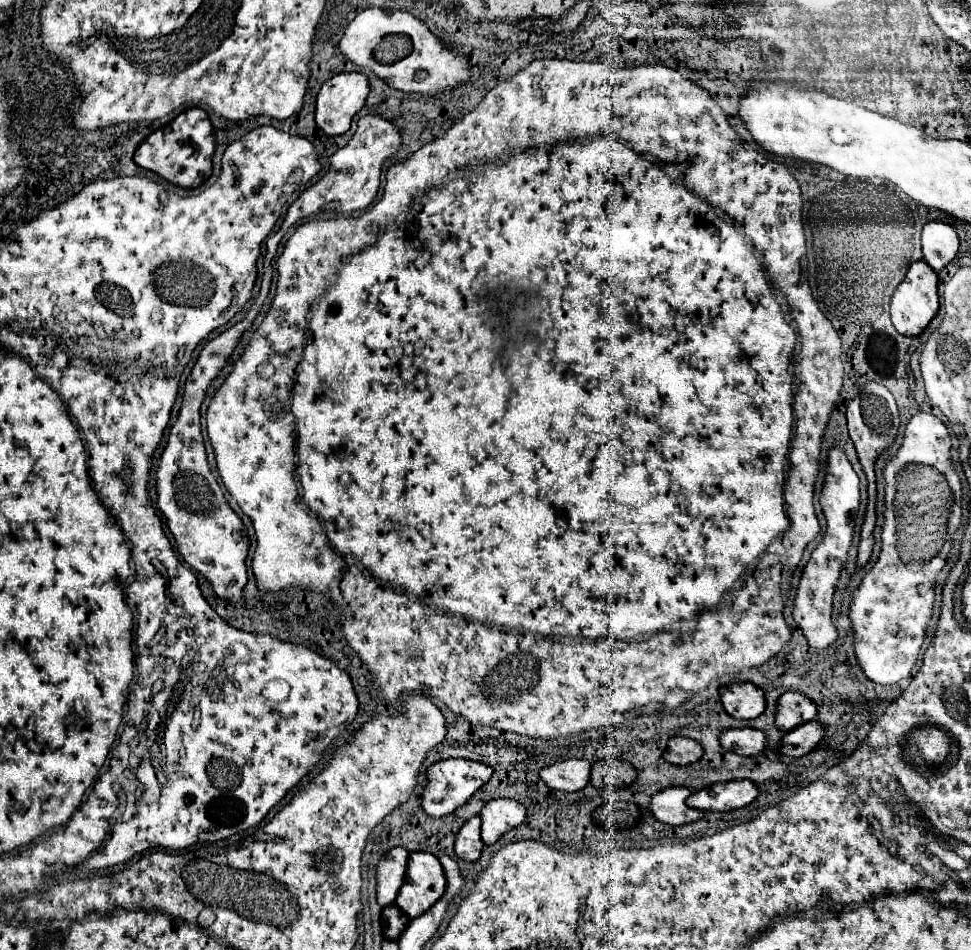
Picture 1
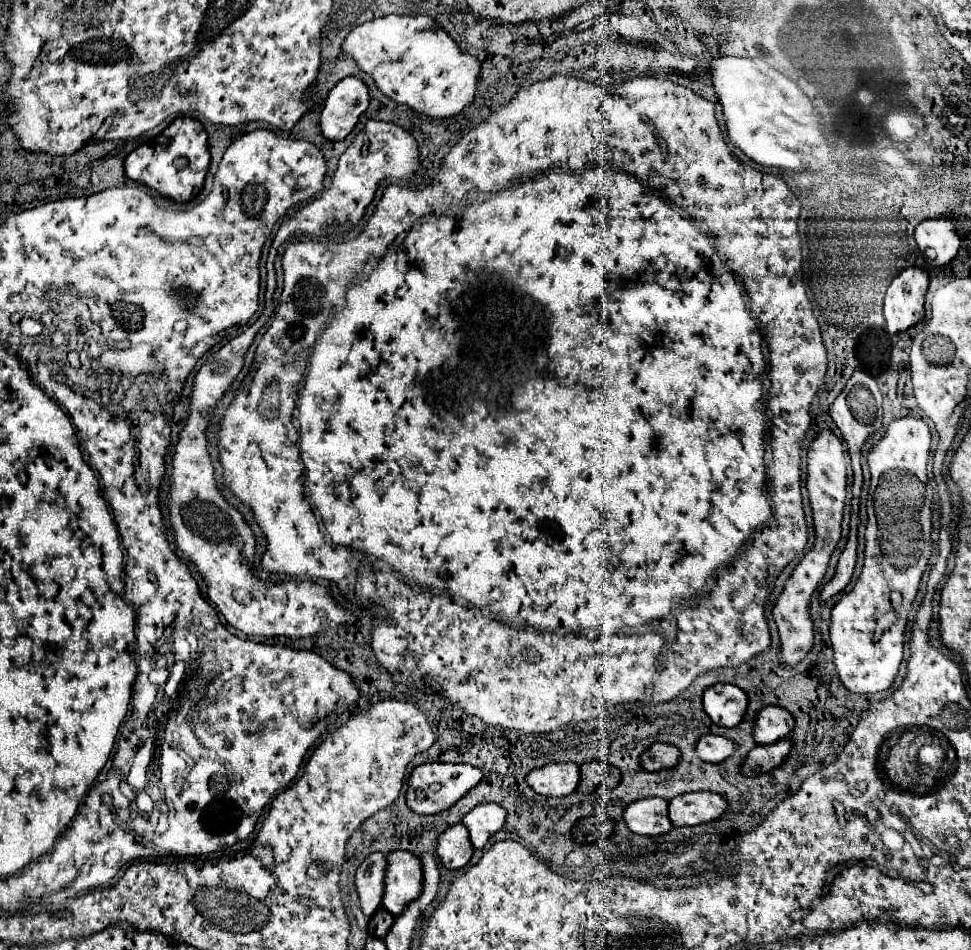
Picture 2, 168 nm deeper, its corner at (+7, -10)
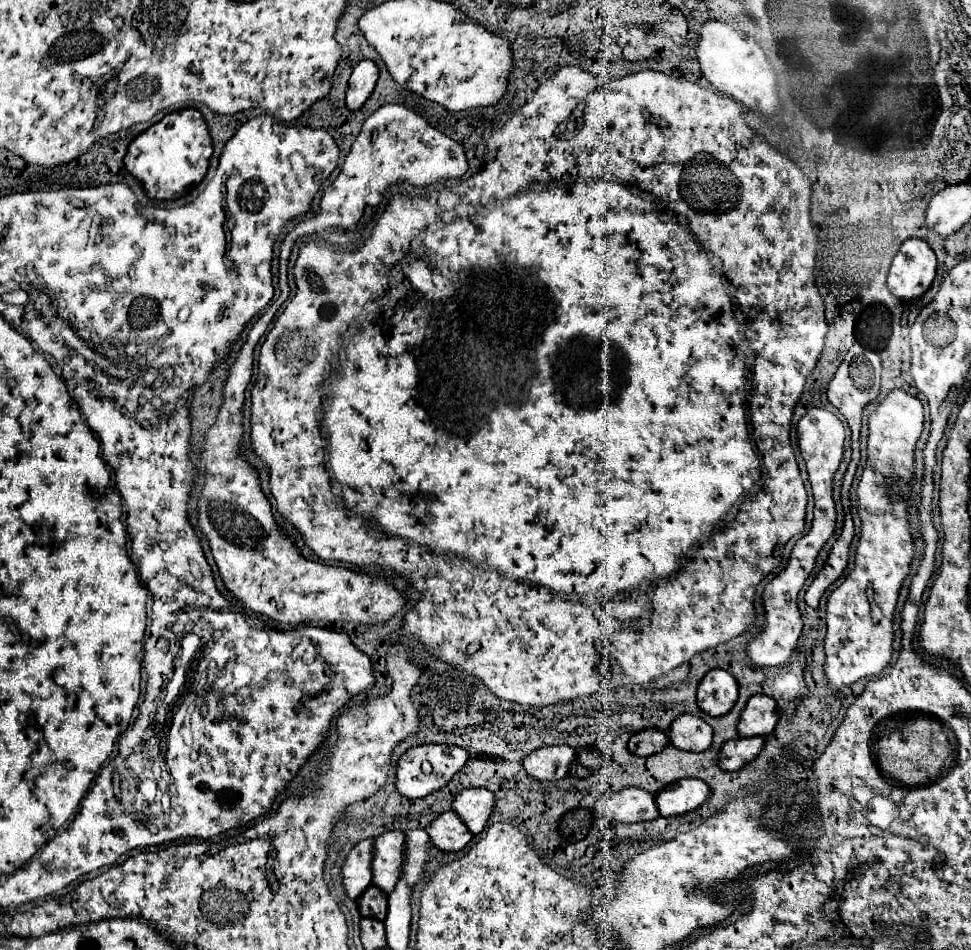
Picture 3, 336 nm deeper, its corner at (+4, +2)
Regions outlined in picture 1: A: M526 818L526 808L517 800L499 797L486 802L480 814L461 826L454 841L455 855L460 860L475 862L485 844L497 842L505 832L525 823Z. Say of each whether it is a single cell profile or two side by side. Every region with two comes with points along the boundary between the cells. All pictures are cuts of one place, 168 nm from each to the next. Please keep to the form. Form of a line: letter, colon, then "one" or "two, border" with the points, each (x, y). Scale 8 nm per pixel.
A: two, border (478, 815), (480, 819), (480, 839), (484, 844)

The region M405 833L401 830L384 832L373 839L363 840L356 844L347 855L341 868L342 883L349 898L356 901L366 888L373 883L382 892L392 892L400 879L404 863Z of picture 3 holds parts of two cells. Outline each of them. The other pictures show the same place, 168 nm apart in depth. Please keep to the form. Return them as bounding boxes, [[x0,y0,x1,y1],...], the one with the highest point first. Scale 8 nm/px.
[[372,830,405,892],[341,839,372,901]]

